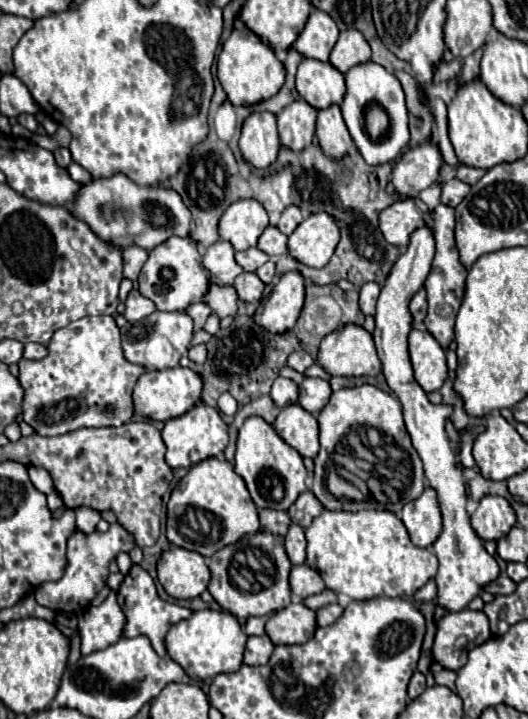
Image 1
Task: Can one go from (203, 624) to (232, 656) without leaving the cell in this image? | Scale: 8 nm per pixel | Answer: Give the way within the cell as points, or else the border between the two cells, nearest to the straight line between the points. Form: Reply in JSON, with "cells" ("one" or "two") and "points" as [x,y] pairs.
{"cells":"one","points":[[221,638]]}

